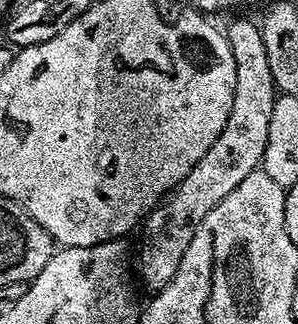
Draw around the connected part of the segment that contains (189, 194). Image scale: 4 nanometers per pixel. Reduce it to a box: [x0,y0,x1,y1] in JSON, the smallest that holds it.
[135,17,279,294]

